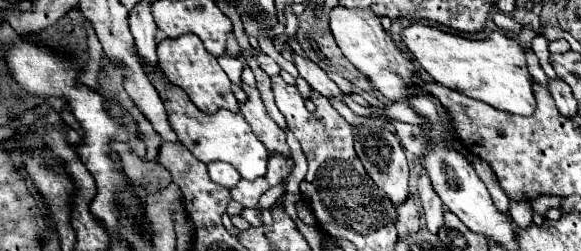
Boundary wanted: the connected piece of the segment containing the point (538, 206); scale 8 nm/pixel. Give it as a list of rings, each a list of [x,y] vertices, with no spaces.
[[[540,196],[530,201],[534,211],[545,216],[545,211],[550,208],[559,208],[558,196]]]

